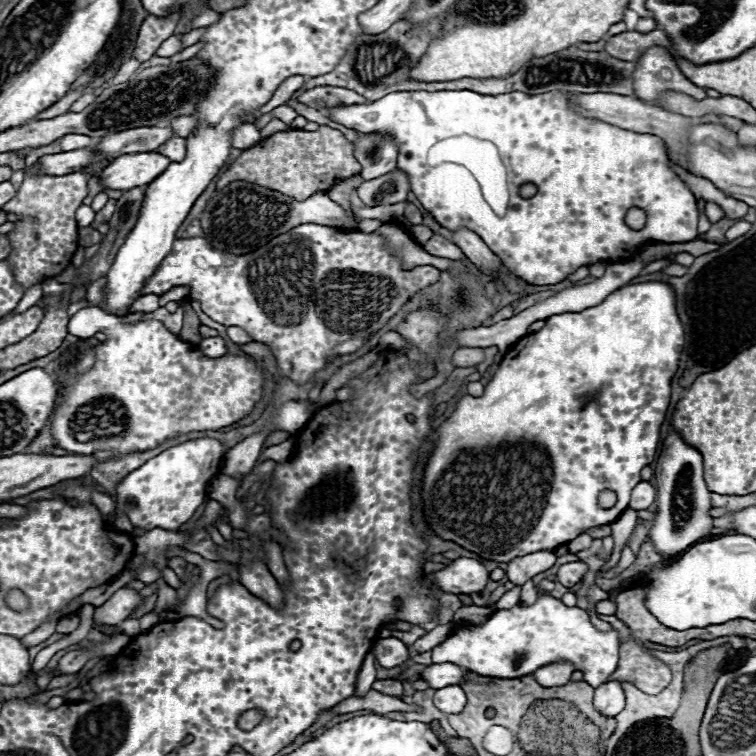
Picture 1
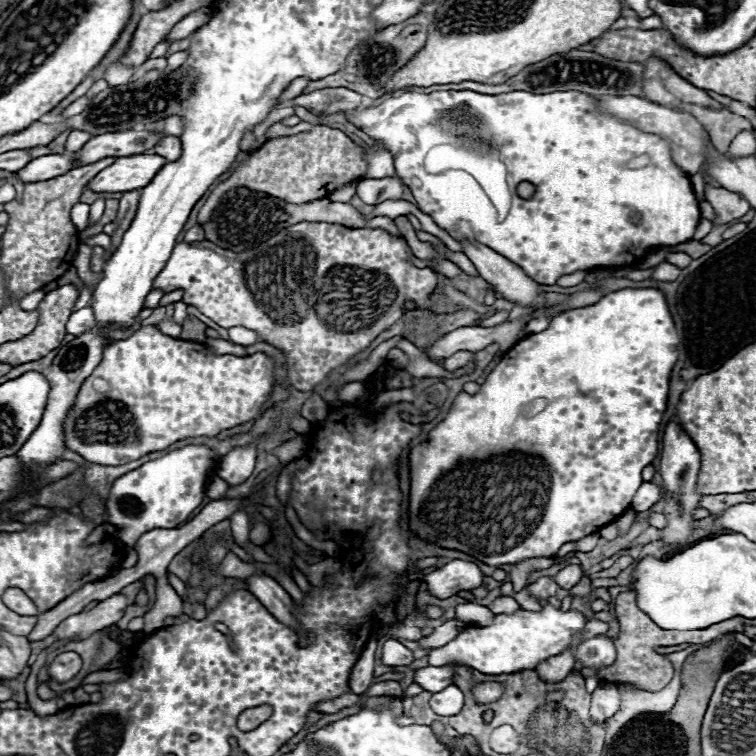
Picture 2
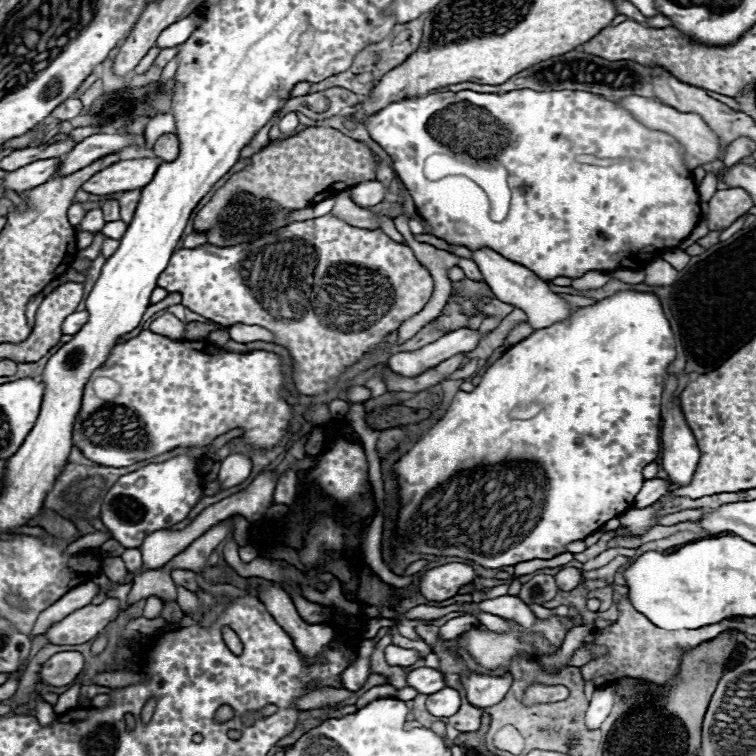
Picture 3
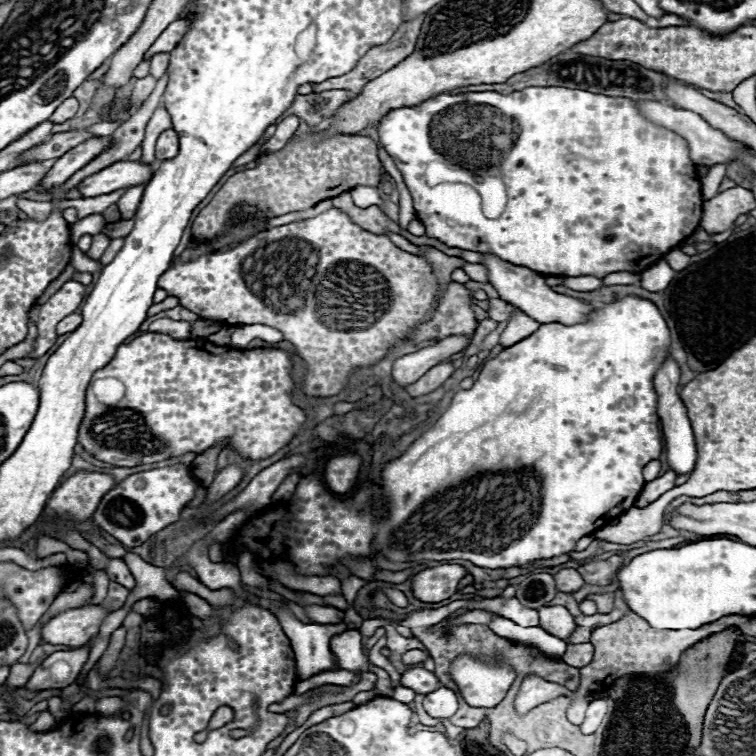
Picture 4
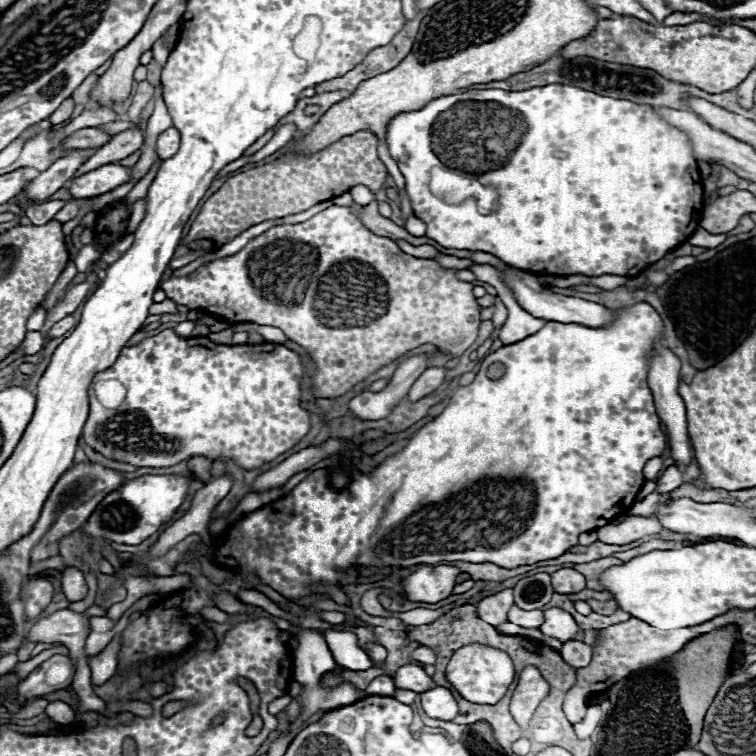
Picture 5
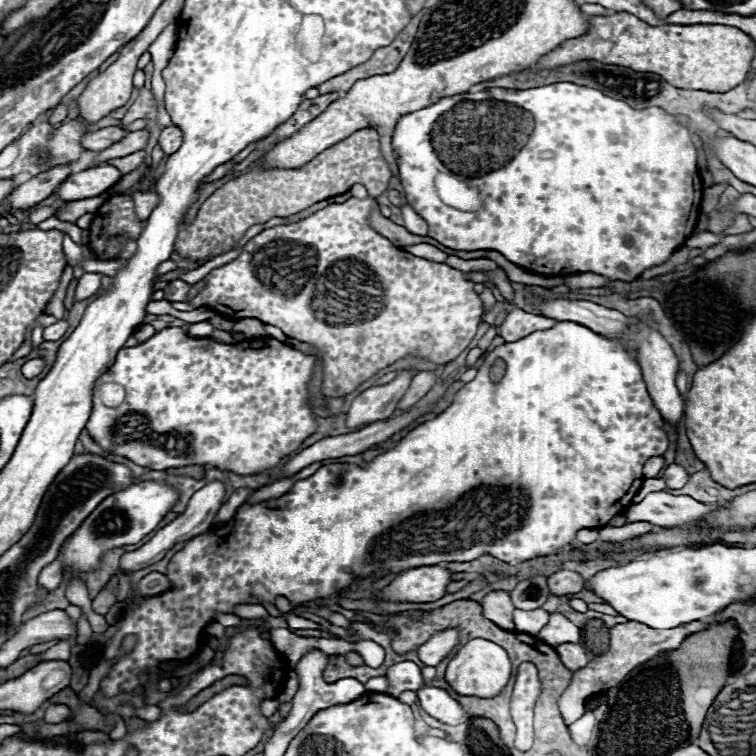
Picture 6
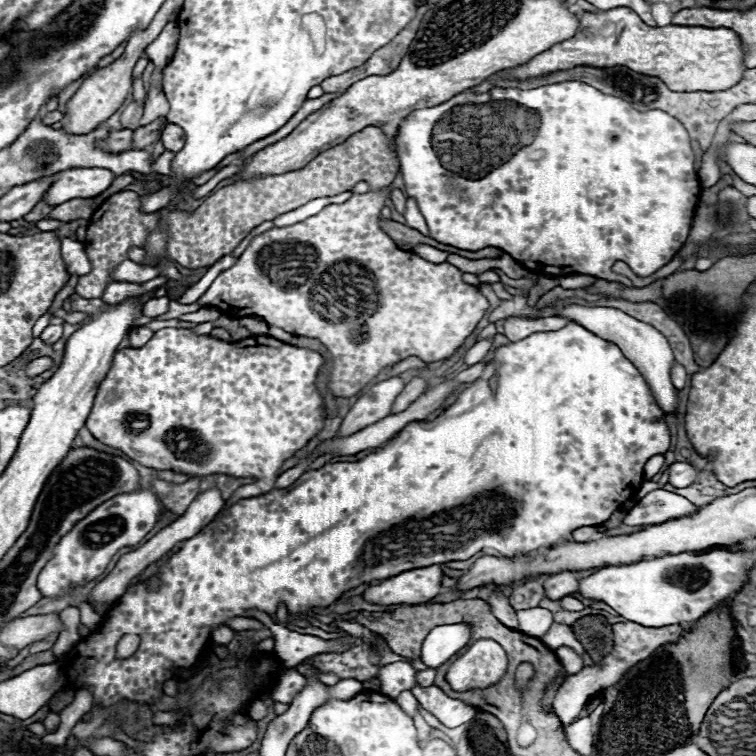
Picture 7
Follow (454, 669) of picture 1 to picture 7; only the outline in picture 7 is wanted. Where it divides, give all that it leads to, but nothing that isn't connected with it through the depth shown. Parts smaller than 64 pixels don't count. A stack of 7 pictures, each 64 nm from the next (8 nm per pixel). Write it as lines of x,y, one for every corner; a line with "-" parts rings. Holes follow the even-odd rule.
408,660
382,666
378,672
378,678
382,680
380,690
392,698
396,698
404,690
412,690
418,684
416,670
414,670
412,662
408,662

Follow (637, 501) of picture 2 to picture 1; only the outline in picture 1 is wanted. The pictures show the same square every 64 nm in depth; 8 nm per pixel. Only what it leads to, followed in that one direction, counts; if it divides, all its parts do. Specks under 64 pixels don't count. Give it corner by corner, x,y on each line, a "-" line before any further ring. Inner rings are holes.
640,482
632,490
630,508
634,508
634,510
646,510
646,508
650,508
654,504
654,500
656,500
656,488
650,482

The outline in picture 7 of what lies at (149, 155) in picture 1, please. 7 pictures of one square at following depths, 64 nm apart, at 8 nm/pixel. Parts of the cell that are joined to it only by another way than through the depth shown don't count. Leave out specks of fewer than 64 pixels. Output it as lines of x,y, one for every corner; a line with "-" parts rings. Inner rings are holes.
72,168
60,172
58,180
48,188
44,200
48,204
62,204
72,198
94,198
104,192
116,174
108,168

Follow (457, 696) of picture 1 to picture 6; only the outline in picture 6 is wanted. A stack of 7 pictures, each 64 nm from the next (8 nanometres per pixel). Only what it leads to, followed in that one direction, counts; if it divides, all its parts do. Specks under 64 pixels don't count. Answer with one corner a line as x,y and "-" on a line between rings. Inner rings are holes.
426,686
422,690
416,692
420,698
420,706
424,708
426,714
430,714
432,718
456,726
462,722
462,708
460,704
442,688
434,688
434,686

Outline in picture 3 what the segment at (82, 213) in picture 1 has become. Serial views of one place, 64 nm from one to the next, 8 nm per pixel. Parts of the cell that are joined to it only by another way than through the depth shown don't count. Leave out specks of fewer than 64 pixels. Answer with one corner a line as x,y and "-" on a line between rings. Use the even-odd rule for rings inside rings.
74,202
74,204
70,206
70,210
68,210
68,220
70,220
70,224
72,224
72,226
80,226
80,222
82,222
84,216
86,216
84,206
78,204
78,202

